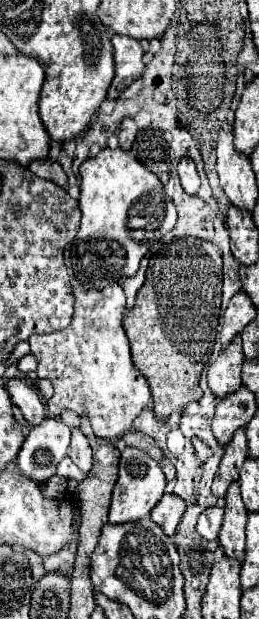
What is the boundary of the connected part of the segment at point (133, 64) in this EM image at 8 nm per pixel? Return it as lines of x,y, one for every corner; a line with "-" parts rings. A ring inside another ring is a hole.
114,35
112,37
112,47
114,47
114,67
116,75
108,91
108,99
118,99
120,93
124,93
136,79
142,77
144,73
144,49
140,43
132,37
124,35

